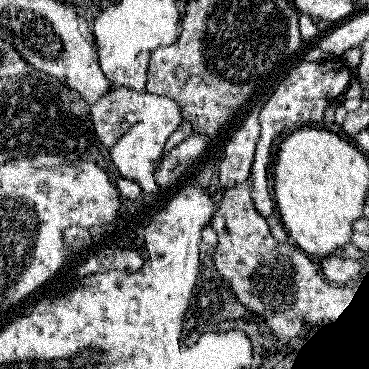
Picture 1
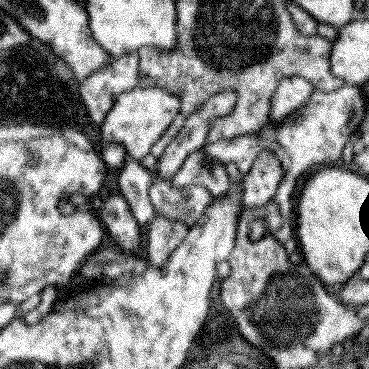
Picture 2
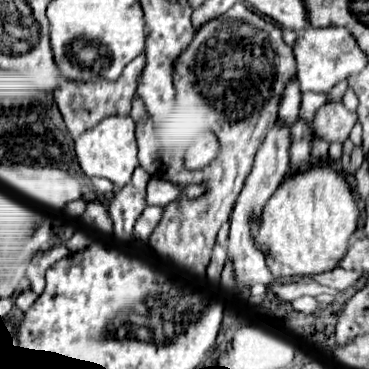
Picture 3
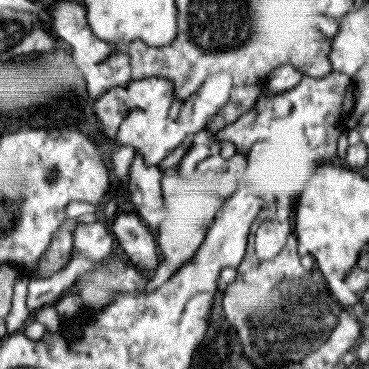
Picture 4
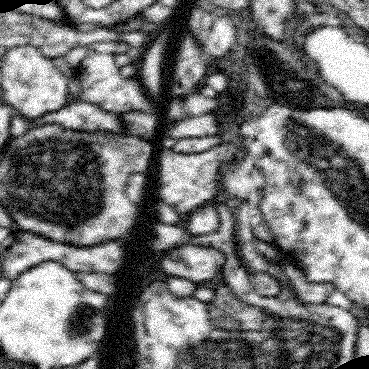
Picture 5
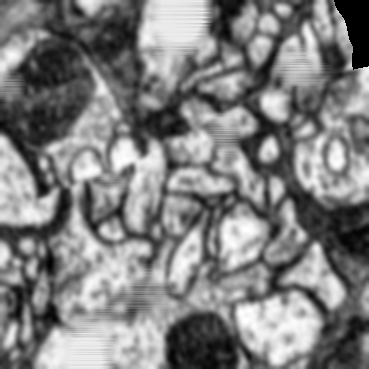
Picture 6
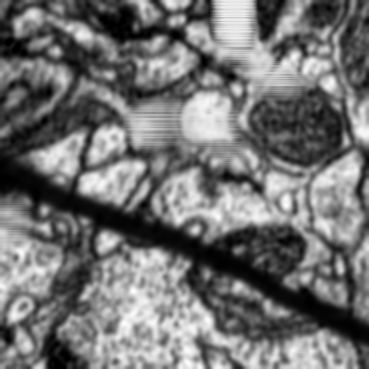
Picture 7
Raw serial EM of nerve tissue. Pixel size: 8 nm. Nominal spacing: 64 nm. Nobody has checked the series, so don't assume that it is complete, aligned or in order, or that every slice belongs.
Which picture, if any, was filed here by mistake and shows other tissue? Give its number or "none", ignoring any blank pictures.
7

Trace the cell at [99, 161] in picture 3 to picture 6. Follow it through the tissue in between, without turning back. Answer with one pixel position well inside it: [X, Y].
[242, 234]

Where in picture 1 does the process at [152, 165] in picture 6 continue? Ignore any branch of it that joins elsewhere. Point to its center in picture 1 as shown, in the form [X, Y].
[115, 339]

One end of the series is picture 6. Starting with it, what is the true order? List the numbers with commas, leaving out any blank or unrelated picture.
6, 4, 2, 1, 5, 3

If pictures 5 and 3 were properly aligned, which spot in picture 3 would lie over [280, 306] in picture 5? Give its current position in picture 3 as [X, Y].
[31, 240]

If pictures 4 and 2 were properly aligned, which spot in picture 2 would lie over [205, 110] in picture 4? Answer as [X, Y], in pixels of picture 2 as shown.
[214, 120]

